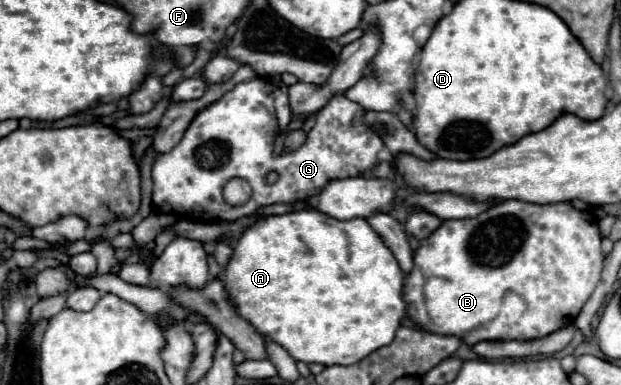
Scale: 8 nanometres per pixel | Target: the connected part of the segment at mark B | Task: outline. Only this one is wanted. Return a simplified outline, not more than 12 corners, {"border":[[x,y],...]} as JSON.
{"border":[[501,200],[415,252],[409,316],[467,344],[567,324],[597,216]]}

